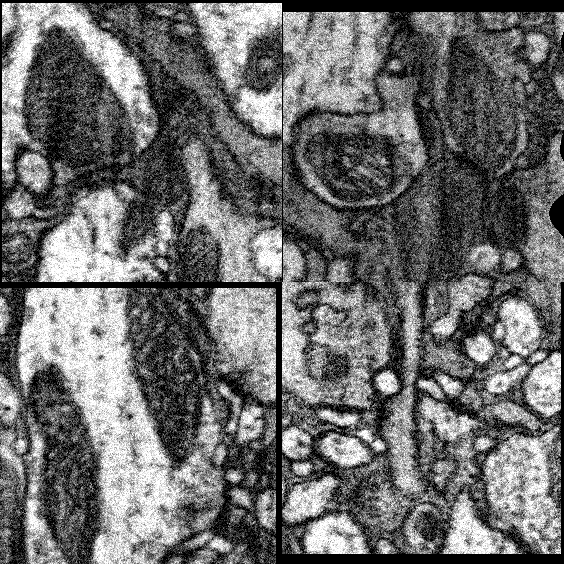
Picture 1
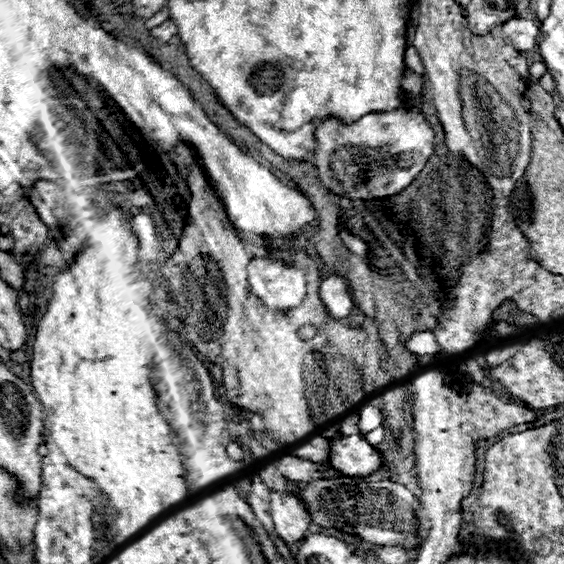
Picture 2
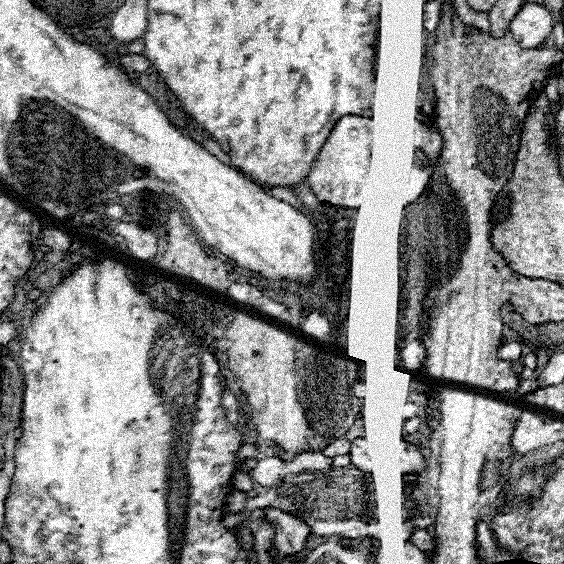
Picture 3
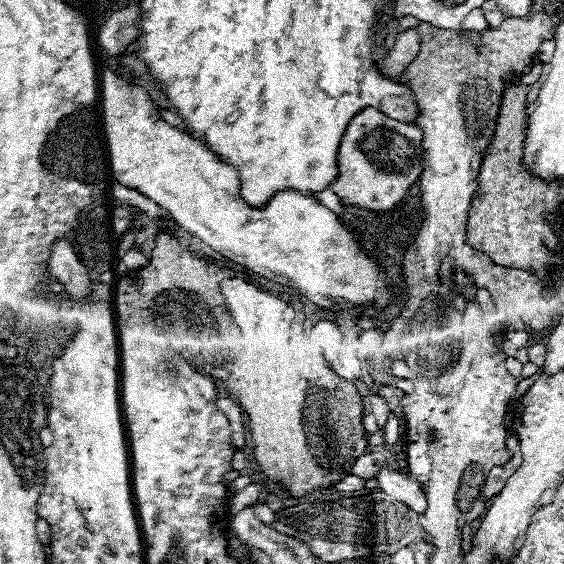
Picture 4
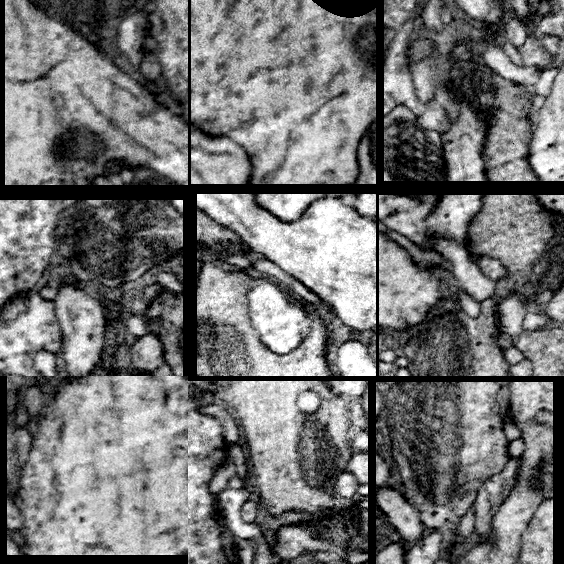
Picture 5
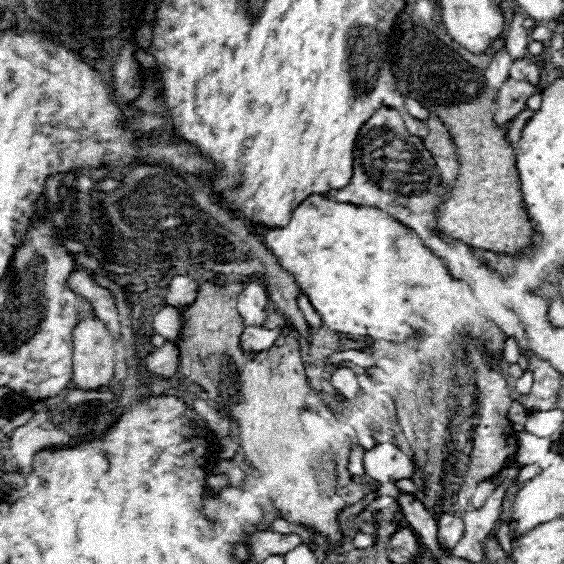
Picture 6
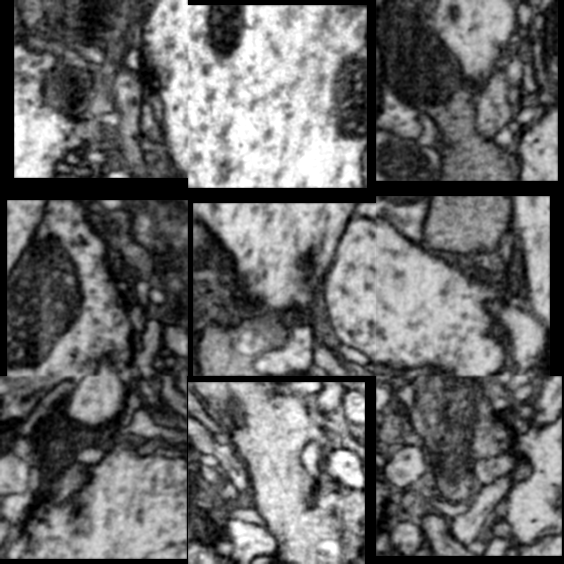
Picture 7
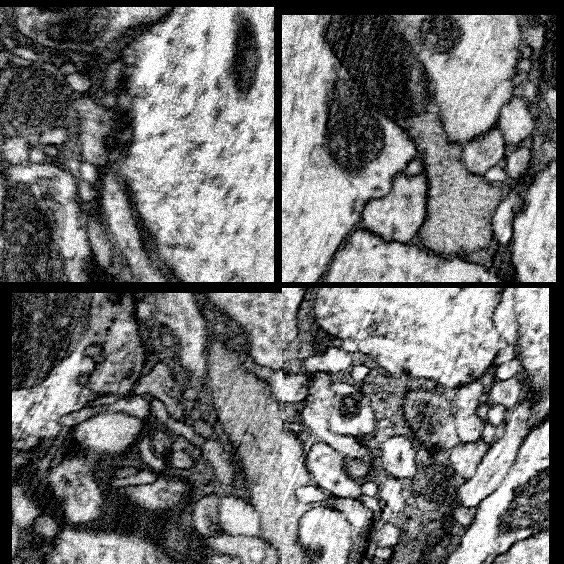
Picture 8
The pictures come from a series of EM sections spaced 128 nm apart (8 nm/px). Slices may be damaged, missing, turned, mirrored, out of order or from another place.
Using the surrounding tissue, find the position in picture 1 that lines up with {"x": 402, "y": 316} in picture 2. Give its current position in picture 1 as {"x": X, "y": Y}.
{"x": 397, "y": 308}

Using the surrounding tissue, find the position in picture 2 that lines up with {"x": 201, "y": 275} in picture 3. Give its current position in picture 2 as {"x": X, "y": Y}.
{"x": 216, "y": 266}

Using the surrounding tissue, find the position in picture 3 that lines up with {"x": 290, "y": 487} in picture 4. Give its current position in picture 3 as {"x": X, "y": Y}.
{"x": 281, "y": 467}

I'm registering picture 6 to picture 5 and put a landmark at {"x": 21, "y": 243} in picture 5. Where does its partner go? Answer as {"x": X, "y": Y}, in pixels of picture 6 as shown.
{"x": 17, "y": 235}

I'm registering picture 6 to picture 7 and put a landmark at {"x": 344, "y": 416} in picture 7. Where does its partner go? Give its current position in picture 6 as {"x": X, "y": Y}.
{"x": 341, "y": 404}

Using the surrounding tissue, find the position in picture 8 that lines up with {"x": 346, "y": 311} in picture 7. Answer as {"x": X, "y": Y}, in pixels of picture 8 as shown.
{"x": 329, "y": 296}

